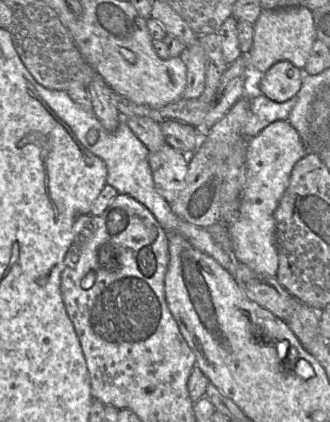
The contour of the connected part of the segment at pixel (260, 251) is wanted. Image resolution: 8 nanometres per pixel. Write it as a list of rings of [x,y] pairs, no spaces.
[[[287,120],[271,123],[248,140],[246,150],[246,182],[241,193],[240,216],[228,227],[232,241],[232,257],[251,270],[276,277],[278,252],[274,212],[288,184],[296,162],[308,153],[298,131]]]

